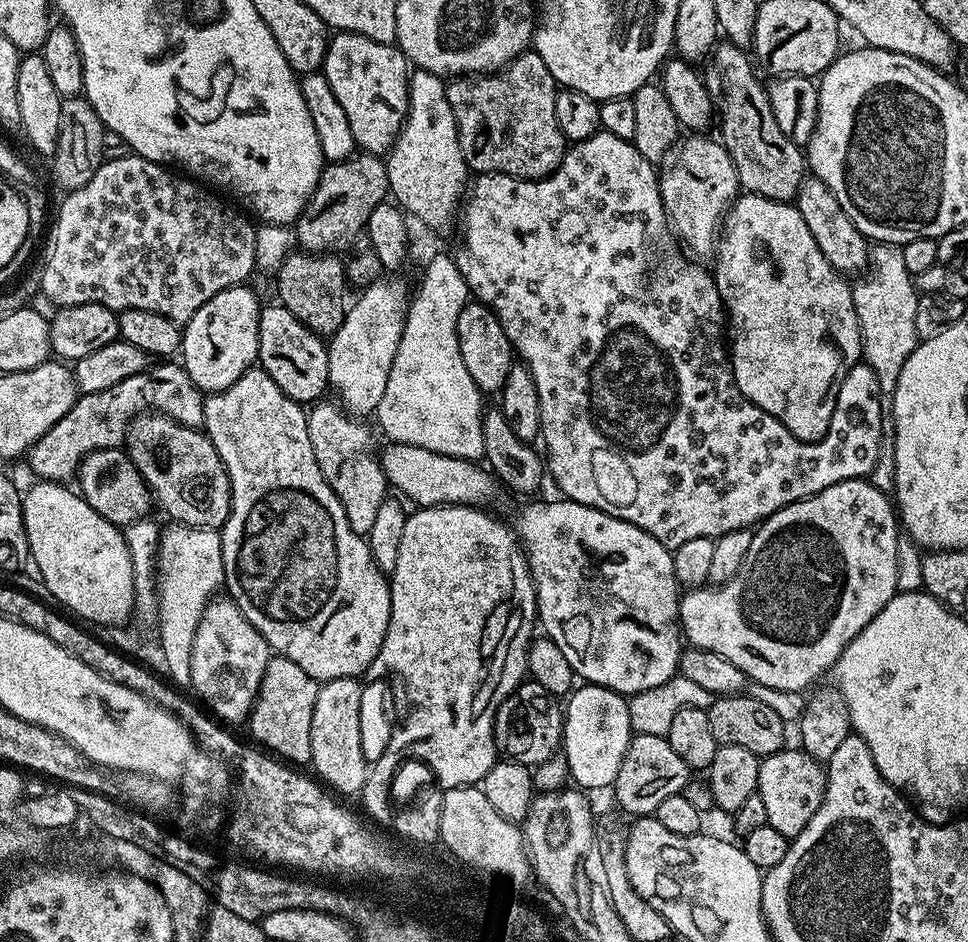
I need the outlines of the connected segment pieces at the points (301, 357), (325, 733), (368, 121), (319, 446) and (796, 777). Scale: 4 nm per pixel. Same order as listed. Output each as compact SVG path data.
M273 302L269 308L268 305L261 307L258 350L259 367L270 374L274 382L278 382L278 390L282 390L282 394L295 400L297 404L311 405L329 391L327 343L302 322L298 322L298 318L294 318L294 314L290 314L290 310L286 310L279 302Z
M355 676L325 680L320 684L318 698L314 702L314 718L310 722L310 764L316 767L315 775L333 793L345 792L352 797L366 787L370 770L370 764L363 758L359 733L361 697L362 684Z
M336 32L329 39L322 71L346 113L357 149L383 157L395 146L408 117L410 65L404 53L395 43L374 42L357 32Z
M328 398L321 399L307 409L310 446L314 446L314 458L318 458L318 466L330 490L334 490L338 502L342 502L342 510L346 510L346 522L350 530L354 530L358 536L367 537L370 526L374 526L374 518L378 515L378 506L382 506L382 502L389 495L390 485L388 479L384 477L379 459L374 455L378 444L372 441L372 432L364 425L367 423L345 412L339 403L329 400Z
M785 746L763 757L756 791L766 806L767 824L789 838L802 834L802 830L806 830L806 822L814 818L814 810L822 806L827 777L825 765L796 746Z

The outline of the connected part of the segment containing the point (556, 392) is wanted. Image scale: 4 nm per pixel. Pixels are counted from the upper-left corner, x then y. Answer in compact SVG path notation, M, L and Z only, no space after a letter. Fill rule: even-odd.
M603 130L595 132L590 138L573 143L565 151L559 166L540 180L520 180L504 172L477 175L471 181L462 204L462 224L463 220L464 233L460 236L460 245L454 249L456 265L458 270L462 270L462 278L466 278L469 293L495 314L502 330L506 330L513 353L534 378L540 407L540 436L548 447L546 472L550 480L560 487L561 497L582 506L597 508L614 518L622 518L658 538L662 546L675 550L682 546L682 542L690 542L690 538L715 538L730 530L752 528L787 504L818 494L826 490L826 486L834 486L843 480L859 480L871 473L878 458L882 434L882 397L874 370L870 370L868 364L858 362L848 371L840 384L840 393L826 434L820 440L794 438L794 434L790 434L790 430L786 430L778 418L754 406L754 402L750 402L750 398L738 390L732 373L730 348L726 343L726 313L718 294L716 277L709 269L707 272L702 265L687 260L676 249L677 241L670 231L664 203L660 200L657 169L653 161L647 160L632 141L614 138L614 134Z

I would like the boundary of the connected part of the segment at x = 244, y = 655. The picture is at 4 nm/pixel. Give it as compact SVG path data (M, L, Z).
M212 598L209 601L201 621L198 622L197 633L194 634L193 650L190 653L190 688L208 703L209 713L215 714L221 721L224 719L236 724L239 720L249 719L252 703L260 689L260 679L270 659L270 649L266 638L262 638L262 634L258 634L258 630L250 626L242 610L238 610L238 606L231 598L218 599Z

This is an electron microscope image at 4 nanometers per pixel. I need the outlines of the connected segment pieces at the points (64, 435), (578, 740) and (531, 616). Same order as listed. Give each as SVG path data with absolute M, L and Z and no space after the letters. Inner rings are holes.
M156 362L145 372L134 374L132 378L126 378L126 382L118 382L118 386L110 386L110 390L102 390L98 394L83 394L77 399L75 406L66 413L26 454L26 461L32 467L32 472L40 480L55 480L57 482L68 482L68 479L77 475L80 461L86 458L94 450L103 448L120 448L125 443L128 435L128 426L134 417L141 411L145 404L145 409L153 413L169 416L170 419L178 421L182 426L203 429L204 426L204 402L206 396L201 392L200 387L186 374L183 363L180 362Z
M585 683L569 695L566 703L562 755L571 781L575 781L579 789L587 791L611 787L634 735L634 718L629 714L628 700L608 687Z
M443 504L437 508L417 507L415 511L416 513L408 516L406 526L402 526L398 562L390 573L390 622L382 646L374 662L370 662L367 675L372 678L384 678L387 672L397 672L405 690L408 691L412 709L405 714L404 725L401 728L397 727L394 732L394 748L401 752L401 757L415 758L428 764L435 783L445 789L476 786L498 761L496 711L528 676L528 645L532 643L538 628L536 591L528 569L528 559L524 556L523 547L515 531L510 530L509 525L507 528L498 517L487 516L483 507L470 504Z

